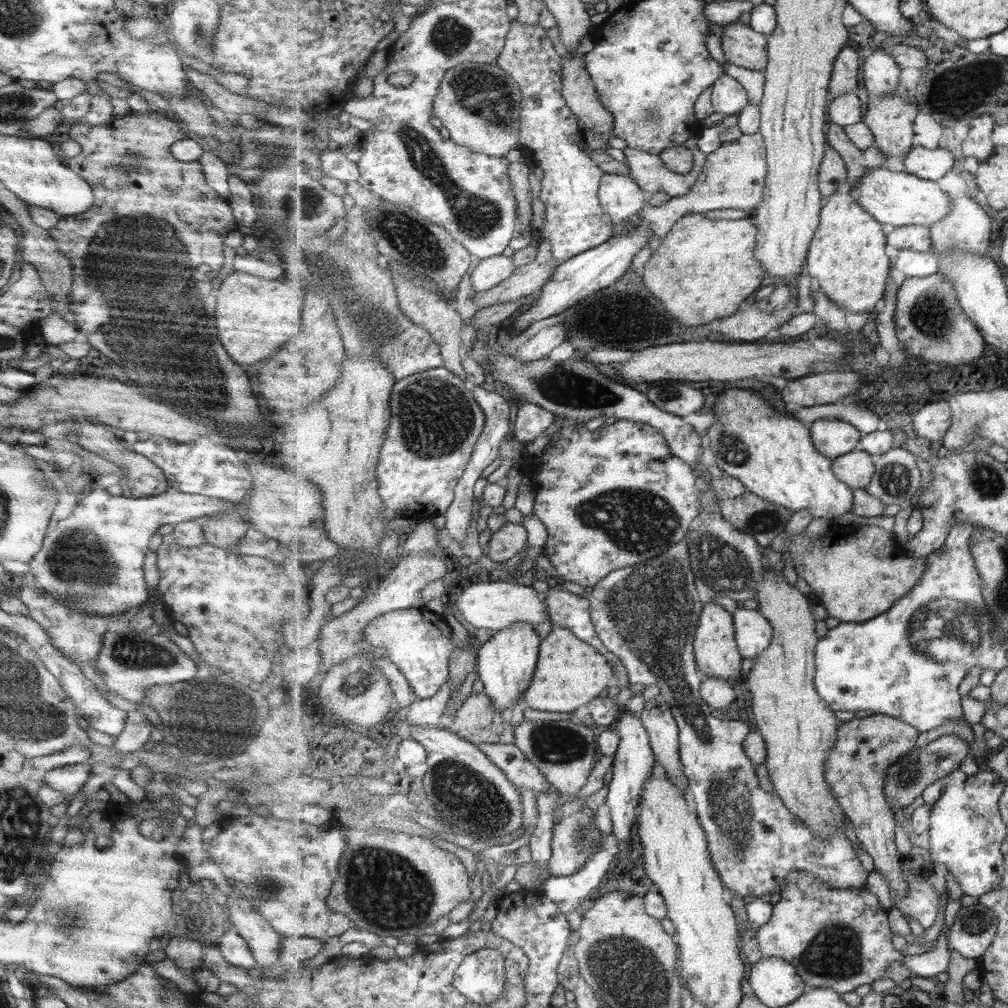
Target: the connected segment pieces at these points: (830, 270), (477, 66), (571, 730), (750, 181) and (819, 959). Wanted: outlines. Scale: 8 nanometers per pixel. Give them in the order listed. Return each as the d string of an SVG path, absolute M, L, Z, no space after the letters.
M835 191L820 215L821 225L812 238L805 262L809 274L819 289L839 306L864 313L877 311L883 303L891 270L891 258L885 252L888 237L883 232L883 224L873 218L850 191Z
M469 63L445 73L434 102L438 117L456 144L503 158L520 146L522 92L519 83L497 64Z
M526 720L516 726L514 742L527 758L545 775L559 793L576 794L587 784L587 778L595 766L595 754L599 752L597 736L582 722L567 720Z
M743 134L732 143L722 143L715 152L708 154L705 166L698 182L686 196L673 197L658 206L645 205L640 213L641 220L637 227L653 229L662 240L673 225L688 214L703 214L711 210L735 209L750 211L758 208L763 201L765 181L769 174L768 148L764 134Z
M793 872L783 882L780 901L767 924L760 927L757 939L765 958L777 956L794 963L807 985L834 988L841 994L853 992L863 984L873 984L888 976L888 968L896 962L904 963L904 956L893 946L893 930L889 928L889 912L879 898L867 888L833 888L811 872Z

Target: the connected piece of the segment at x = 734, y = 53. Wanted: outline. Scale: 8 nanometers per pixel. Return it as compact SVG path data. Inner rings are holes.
M733 21L724 25L722 50L726 61L755 71L764 70L769 62L768 35L757 32L750 23Z

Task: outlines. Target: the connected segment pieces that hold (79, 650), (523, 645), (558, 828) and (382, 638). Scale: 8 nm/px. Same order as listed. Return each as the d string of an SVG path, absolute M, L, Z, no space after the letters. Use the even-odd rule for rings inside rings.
M27 573L18 577L18 580L20 581L18 598L23 602L25 608L27 608L26 616L34 620L47 633L50 643L59 652L67 654L77 664L93 665L97 653L102 647L102 638L106 632L105 627L109 618L79 614L72 608L52 601L51 597L40 595L34 578Z
M518 622L516 626L500 630L487 642L478 645L476 668L479 670L479 680L484 684L484 693L498 712L508 714L515 702L528 692L536 674L541 641L532 624Z
M587 809L562 817L554 826L552 857L549 863L551 875L577 874L598 849L600 836L595 817Z
M425 607L394 610L368 622L364 635L371 645L385 648L388 657L400 668L418 699L433 698L450 680L450 658L456 644L442 615Z

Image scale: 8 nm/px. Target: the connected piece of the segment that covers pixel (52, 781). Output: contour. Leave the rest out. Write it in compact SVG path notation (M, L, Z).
M87 761L53 768L45 772L44 785L64 795L75 795L89 776L90 764Z

